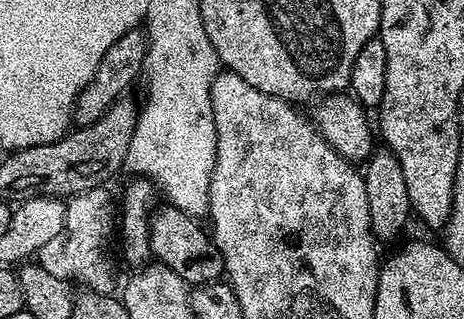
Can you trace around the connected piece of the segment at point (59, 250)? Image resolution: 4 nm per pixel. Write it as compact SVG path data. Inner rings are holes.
M99 188L89 190L83 194L75 194L65 203L63 230L58 236L45 244L36 255L37 265L44 268L44 272L52 272L52 276L60 276L66 282L77 284L83 282L87 291L94 291L103 295L113 295L114 266L110 263L110 241L116 238L116 198L109 194L109 189Z

